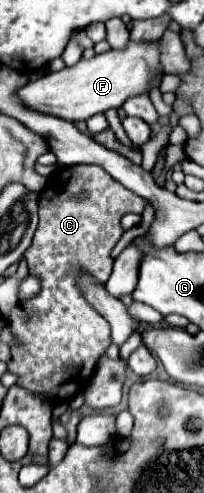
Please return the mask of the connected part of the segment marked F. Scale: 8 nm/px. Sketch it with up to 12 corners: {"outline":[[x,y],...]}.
{"outline":[[158,43],[80,59],[18,89],[24,107],[86,121],[148,93]]}

